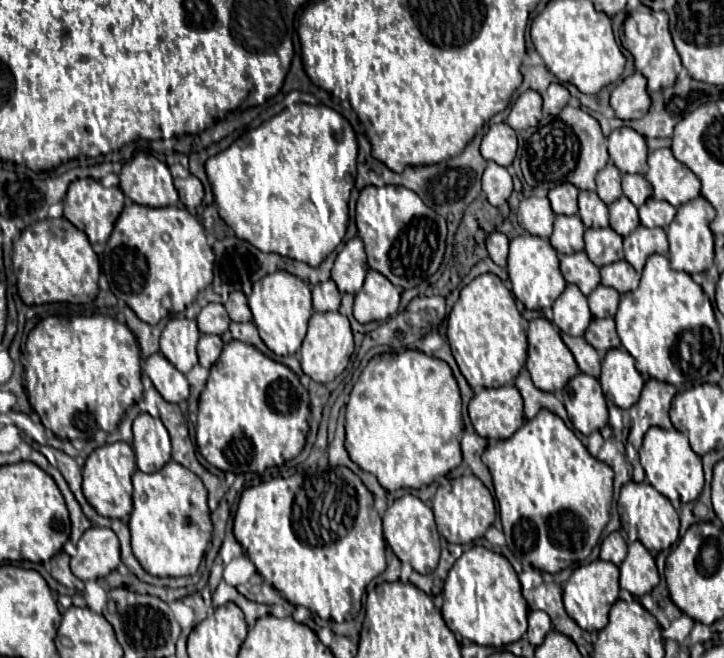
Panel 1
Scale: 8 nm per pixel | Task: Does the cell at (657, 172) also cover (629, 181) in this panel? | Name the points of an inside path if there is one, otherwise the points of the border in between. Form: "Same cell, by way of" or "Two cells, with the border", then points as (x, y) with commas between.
Two cells, with the border (645, 175), (646, 180), (650, 182), (651, 187), (653, 188), (653, 197)

